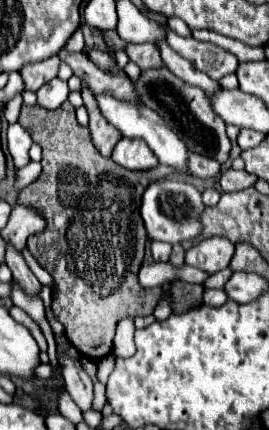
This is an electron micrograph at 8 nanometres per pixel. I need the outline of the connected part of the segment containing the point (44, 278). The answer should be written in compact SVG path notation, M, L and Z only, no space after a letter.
M27 246L23 249L22 256L24 257L27 265L35 274L39 282L44 286L48 286L53 294L54 292L53 279L51 278L50 274L44 268L42 268L41 265L36 261L36 259L31 255Z

